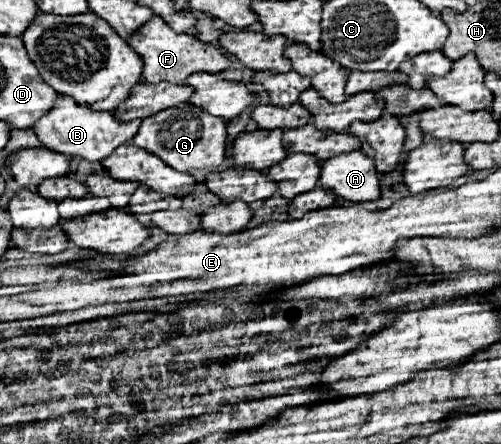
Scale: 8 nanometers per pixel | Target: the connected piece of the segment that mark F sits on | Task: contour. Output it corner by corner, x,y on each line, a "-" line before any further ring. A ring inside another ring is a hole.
152,16
130,40
128,44
142,56
144,60
144,72
142,78
144,82
156,84
156,82
172,82
172,84
182,84
188,76
194,72
224,72
230,68
230,58
222,54
216,46
210,46
202,40
198,40
192,34
176,34
160,16

